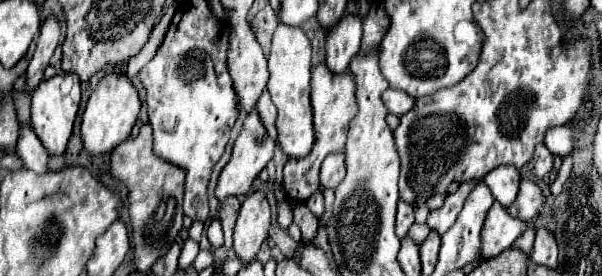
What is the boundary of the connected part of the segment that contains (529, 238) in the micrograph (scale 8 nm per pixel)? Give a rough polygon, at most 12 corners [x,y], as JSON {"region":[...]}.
{"region":[[529,227],[513,244],[530,256],[536,235]]}

